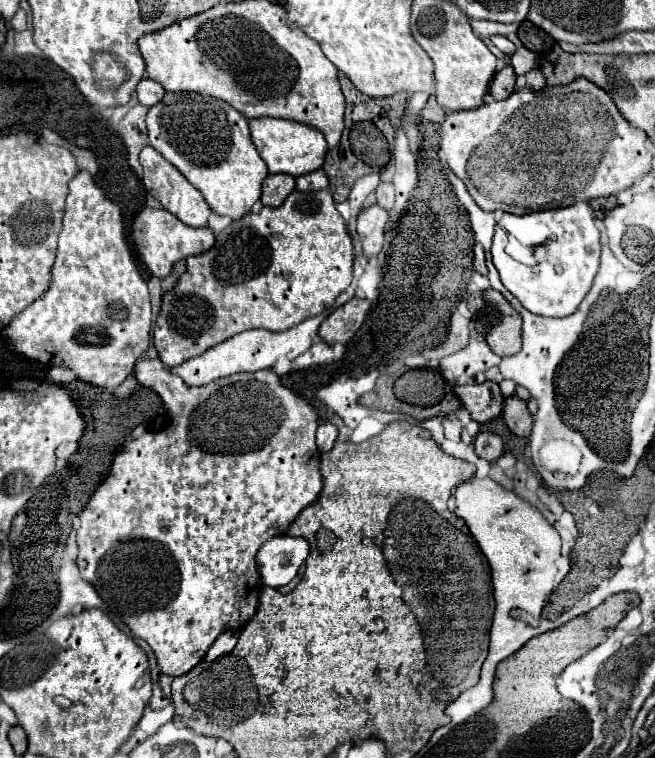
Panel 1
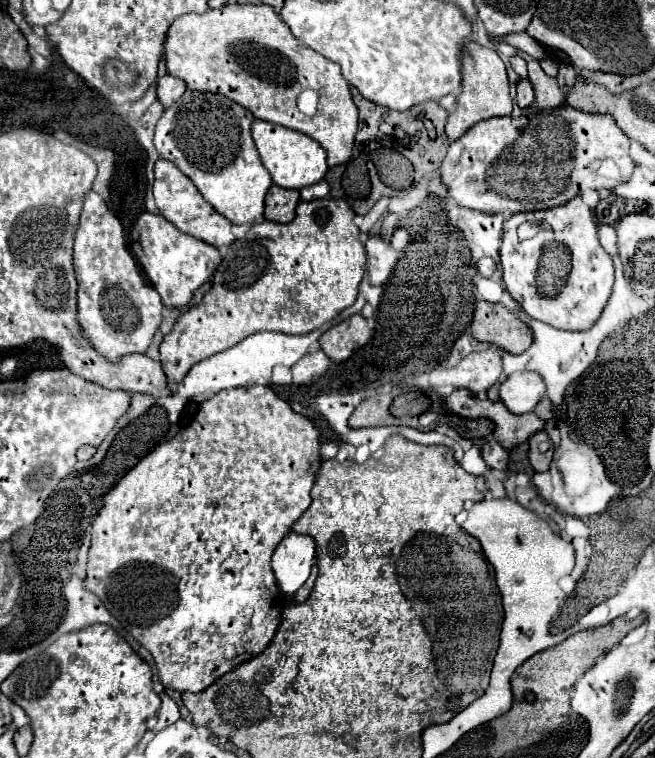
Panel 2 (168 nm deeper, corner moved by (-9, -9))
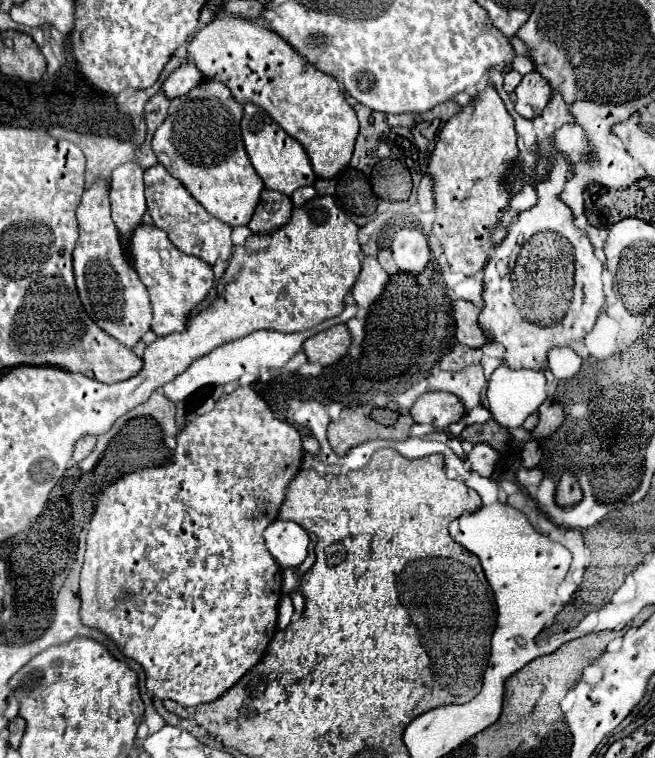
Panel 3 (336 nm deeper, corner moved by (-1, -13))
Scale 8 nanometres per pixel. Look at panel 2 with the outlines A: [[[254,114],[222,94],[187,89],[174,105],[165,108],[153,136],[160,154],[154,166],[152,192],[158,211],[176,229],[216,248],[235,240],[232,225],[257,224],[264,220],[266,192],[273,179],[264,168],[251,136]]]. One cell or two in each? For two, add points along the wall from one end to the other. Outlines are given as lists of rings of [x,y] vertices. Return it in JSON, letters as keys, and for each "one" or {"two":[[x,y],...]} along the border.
{"A":{"two":[[161,158],[169,160],[196,187],[203,198],[232,224]]}}

